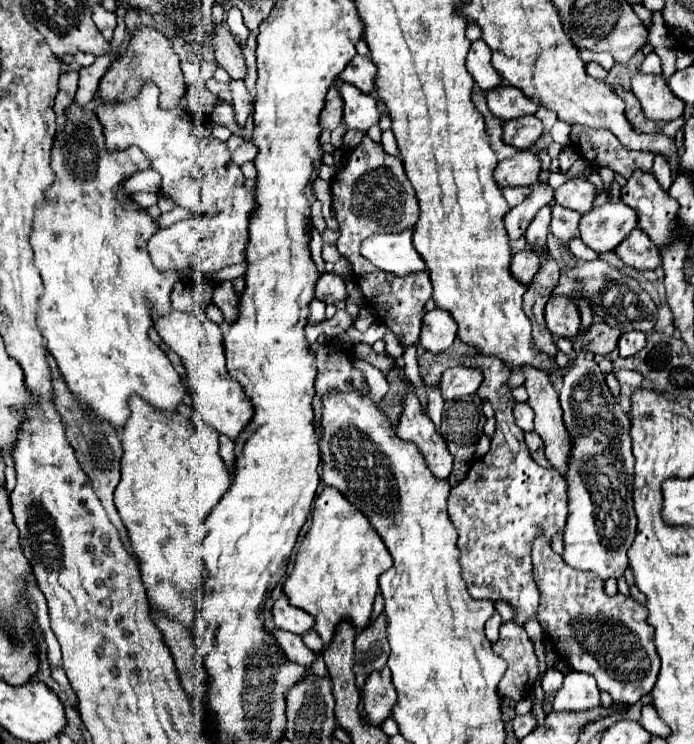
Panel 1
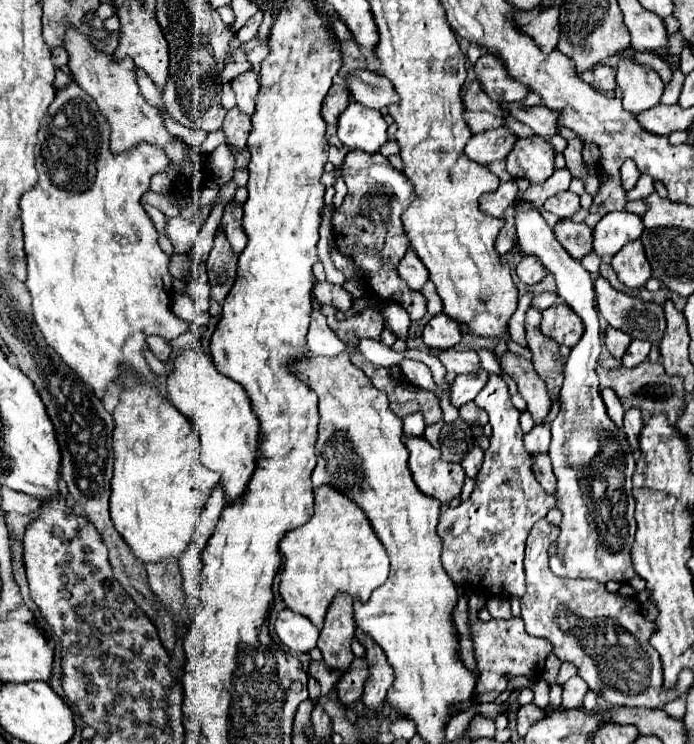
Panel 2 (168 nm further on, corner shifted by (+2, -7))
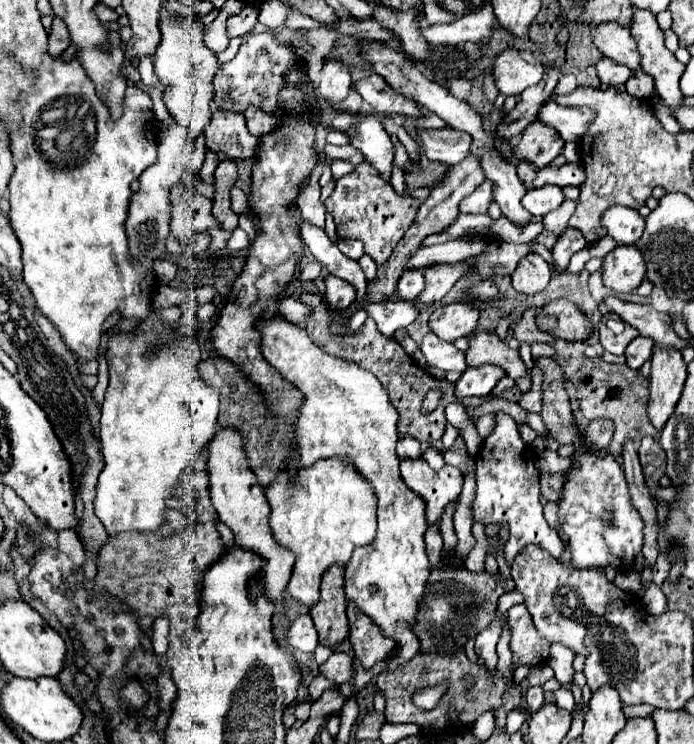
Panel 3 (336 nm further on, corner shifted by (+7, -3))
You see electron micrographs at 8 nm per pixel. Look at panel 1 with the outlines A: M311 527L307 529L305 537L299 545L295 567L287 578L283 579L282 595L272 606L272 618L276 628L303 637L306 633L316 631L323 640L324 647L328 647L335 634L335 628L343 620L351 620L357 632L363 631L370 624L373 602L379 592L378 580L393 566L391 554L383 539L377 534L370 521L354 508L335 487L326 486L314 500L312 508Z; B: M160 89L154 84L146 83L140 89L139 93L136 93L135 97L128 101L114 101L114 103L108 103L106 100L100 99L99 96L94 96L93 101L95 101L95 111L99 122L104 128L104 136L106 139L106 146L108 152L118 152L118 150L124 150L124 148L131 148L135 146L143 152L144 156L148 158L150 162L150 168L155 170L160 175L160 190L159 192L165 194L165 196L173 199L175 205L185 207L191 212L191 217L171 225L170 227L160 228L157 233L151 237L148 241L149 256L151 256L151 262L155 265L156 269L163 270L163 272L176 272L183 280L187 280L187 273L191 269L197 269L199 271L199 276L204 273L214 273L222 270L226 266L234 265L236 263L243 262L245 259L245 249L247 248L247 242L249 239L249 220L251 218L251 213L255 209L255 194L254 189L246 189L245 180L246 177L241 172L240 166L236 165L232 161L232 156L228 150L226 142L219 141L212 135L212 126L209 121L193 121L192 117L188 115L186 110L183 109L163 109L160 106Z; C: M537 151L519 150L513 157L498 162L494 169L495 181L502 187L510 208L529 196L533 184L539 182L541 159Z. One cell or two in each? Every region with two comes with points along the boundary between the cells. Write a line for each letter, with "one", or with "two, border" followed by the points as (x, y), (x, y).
A: two, border (283, 594), (292, 604), (305, 610), (314, 619), (313, 628)
B: one
C: two, border (530, 187), (507, 186), (502, 188)

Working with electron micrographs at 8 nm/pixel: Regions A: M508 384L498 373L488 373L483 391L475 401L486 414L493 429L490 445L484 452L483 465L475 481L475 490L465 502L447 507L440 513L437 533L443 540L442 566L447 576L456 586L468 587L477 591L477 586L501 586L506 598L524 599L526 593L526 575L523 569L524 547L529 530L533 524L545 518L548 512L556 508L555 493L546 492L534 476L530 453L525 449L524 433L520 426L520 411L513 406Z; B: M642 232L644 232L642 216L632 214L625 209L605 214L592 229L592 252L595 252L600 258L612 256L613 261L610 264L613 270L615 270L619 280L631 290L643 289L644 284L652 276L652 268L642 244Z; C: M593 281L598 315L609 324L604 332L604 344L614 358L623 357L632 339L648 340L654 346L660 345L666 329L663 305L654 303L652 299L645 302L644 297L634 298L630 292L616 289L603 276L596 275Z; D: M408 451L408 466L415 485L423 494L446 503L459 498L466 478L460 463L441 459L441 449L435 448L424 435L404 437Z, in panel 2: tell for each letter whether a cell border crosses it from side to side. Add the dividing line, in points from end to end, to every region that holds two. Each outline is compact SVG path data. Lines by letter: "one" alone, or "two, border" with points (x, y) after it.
A: one
B: two, border (640, 238), (628, 241), (612, 256)
C: two, border (608, 327), (612, 326), (620, 329), (632, 338)
D: one

